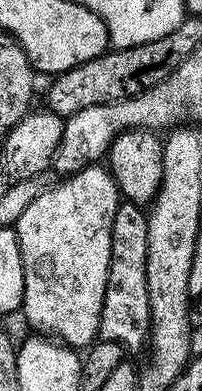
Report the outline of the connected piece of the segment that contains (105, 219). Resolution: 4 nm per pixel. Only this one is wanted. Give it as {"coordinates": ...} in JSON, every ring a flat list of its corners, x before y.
{"coordinates":[[98,163,87,164,78,173,63,176,59,181,62,181,59,185,43,188,37,197,33,197,16,222,24,271,24,299,20,313,26,316,35,334,49,335,75,351,82,351,93,345,98,337,110,266,112,219,120,204,120,194,109,168]]}

